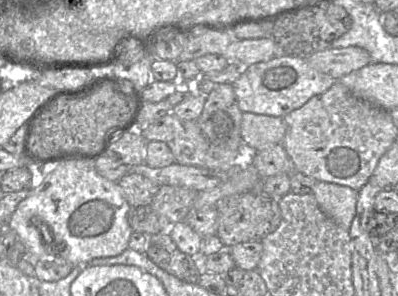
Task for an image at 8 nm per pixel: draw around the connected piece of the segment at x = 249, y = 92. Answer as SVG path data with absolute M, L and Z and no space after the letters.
M275 56L269 61L243 66L241 75L232 85L242 112L284 117L313 96L326 92L335 81L328 74L313 68L307 58Z

